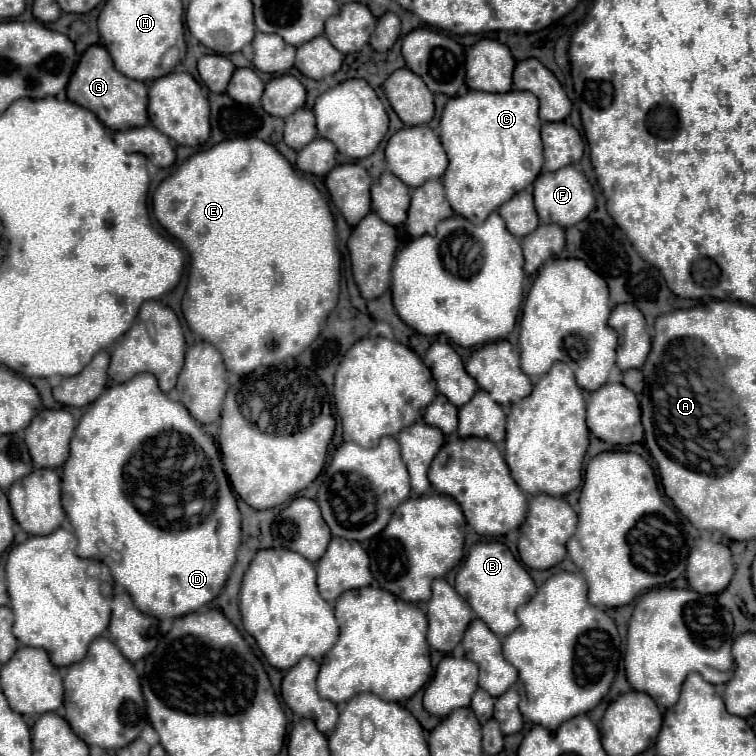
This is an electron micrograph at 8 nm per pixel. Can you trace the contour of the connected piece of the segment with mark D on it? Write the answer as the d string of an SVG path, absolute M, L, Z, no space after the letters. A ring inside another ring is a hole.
M137 374L133 376L129 382L123 382L123 384L115 384L115 386L109 386L89 408L87 412L81 416L77 428L75 428L75 434L71 438L71 450L69 450L69 458L63 466L63 508L69 522L71 522L71 528L79 540L79 546L77 546L77 556L81 558L98 558L104 562L110 569L111 576L115 582L119 582L133 598L133 602L137 604L137 608L141 608L141 612L149 612L151 616L157 616L157 618L177 618L177 616L185 616L185 612L195 612L199 610L203 604L211 602L223 588L233 564L235 564L235 556L237 556L237 548L241 544L241 514L237 510L237 502L235 502L235 496L231 492L231 486L229 486L229 480L223 472L223 466L221 466L221 460L219 460L219 450L217 446L213 444L213 438L207 436L201 428L201 424L197 424L197 420L193 420L193 416L189 416L187 408L181 404L181 402L175 402L171 398L167 398L159 384L157 384L157 378L153 374ZM167 484L167 486L179 486L183 490L191 490L191 494L197 494L197 490L203 490L203 508L201 508L201 524L185 524L183 520L177 522L177 524L153 524L151 520L147 520L147 516L137 510L135 506L135 498L151 498L149 494L153 494L153 488L155 486L161 486Z

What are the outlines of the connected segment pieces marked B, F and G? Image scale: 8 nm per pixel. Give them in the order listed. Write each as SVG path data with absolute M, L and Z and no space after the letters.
M477 542L457 570L455 590L497 636L505 636L519 626L515 610L535 596L535 582L503 542Z
M563 166L555 172L541 172L533 184L535 210L543 224L561 224L563 228L573 226L587 218L587 214L595 208L595 196L589 180L583 172L575 170L575 166Z
M99 44L89 46L81 56L73 76L69 78L67 98L91 110L111 130L139 128L149 122L147 120L147 84L121 76L121 72L113 68L113 62L109 60L109 52Z

